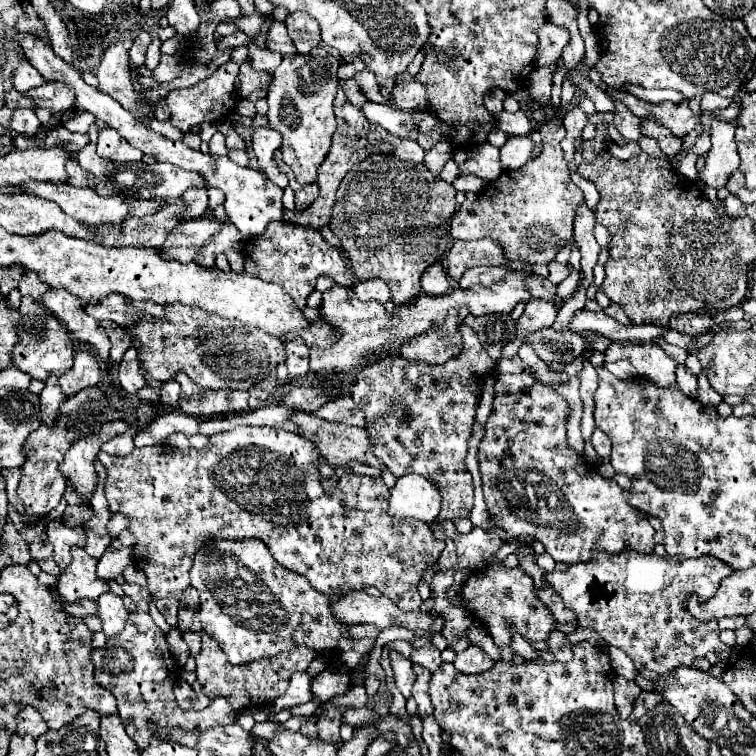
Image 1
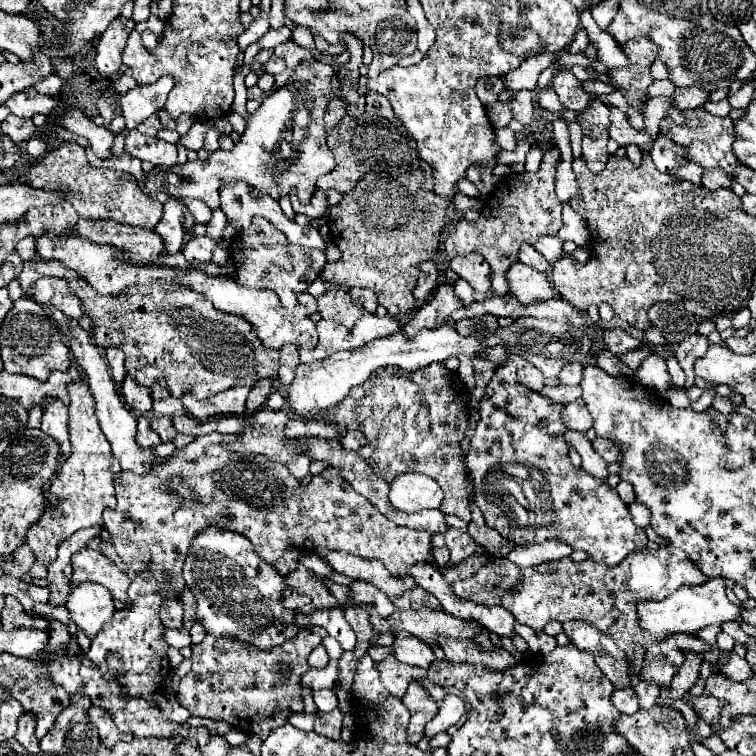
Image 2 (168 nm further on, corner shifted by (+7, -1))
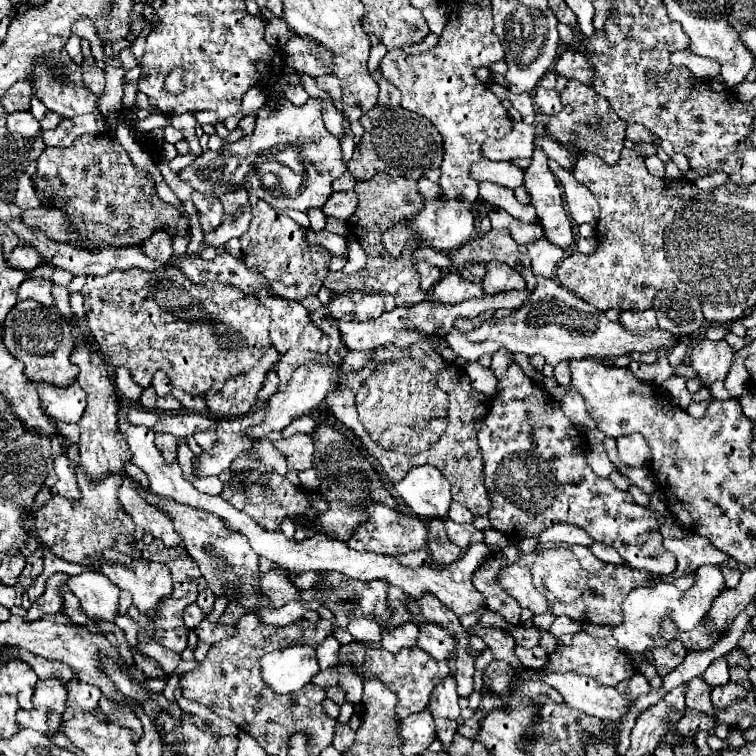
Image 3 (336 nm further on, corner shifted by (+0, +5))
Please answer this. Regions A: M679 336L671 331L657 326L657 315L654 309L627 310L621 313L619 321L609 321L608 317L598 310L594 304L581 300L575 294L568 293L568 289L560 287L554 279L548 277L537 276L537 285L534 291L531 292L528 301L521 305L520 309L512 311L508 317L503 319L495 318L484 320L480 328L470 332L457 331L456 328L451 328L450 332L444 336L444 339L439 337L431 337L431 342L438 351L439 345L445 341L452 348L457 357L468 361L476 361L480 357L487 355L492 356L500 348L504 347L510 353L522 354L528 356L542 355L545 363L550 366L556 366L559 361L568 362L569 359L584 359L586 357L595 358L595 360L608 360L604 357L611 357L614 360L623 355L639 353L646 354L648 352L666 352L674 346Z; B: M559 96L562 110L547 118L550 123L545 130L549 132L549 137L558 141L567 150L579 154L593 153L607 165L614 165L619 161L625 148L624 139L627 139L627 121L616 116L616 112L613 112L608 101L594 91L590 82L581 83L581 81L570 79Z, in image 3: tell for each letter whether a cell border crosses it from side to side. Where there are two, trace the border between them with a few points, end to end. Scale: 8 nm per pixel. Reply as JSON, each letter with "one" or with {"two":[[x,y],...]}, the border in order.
{"A":{"two":[[619,319],[622,324],[633,330],[648,329],[653,325],[656,326]]},"B":"one"}

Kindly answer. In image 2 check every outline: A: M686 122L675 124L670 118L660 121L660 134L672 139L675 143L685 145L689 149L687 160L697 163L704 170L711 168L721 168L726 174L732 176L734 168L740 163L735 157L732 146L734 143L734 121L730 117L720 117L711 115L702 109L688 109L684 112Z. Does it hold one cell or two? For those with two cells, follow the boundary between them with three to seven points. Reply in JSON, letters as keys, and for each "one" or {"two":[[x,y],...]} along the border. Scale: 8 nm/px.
{"A":"one"}

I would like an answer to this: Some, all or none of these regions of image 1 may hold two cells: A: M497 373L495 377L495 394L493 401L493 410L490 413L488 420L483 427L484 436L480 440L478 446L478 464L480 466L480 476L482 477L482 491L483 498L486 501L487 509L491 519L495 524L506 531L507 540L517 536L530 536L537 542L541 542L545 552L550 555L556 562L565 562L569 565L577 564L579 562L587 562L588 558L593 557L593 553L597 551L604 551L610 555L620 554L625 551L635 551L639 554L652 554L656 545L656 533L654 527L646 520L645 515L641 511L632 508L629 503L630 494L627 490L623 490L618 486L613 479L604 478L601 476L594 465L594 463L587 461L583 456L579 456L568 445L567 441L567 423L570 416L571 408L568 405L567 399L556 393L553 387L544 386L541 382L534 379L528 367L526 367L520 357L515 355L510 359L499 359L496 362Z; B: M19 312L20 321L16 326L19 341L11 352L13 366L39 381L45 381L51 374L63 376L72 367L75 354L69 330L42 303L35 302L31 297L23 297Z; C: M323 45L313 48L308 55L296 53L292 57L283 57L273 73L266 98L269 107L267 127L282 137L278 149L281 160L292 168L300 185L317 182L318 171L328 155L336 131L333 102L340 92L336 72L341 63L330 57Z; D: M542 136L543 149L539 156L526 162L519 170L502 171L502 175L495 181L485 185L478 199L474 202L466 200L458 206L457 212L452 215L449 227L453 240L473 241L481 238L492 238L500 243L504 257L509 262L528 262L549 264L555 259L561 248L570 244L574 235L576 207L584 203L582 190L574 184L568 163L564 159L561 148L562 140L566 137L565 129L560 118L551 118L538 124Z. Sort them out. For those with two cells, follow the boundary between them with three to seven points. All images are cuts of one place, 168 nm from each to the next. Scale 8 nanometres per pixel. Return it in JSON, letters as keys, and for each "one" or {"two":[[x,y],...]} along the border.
{"A":"one","B":"one","C":"one","D":"one"}

